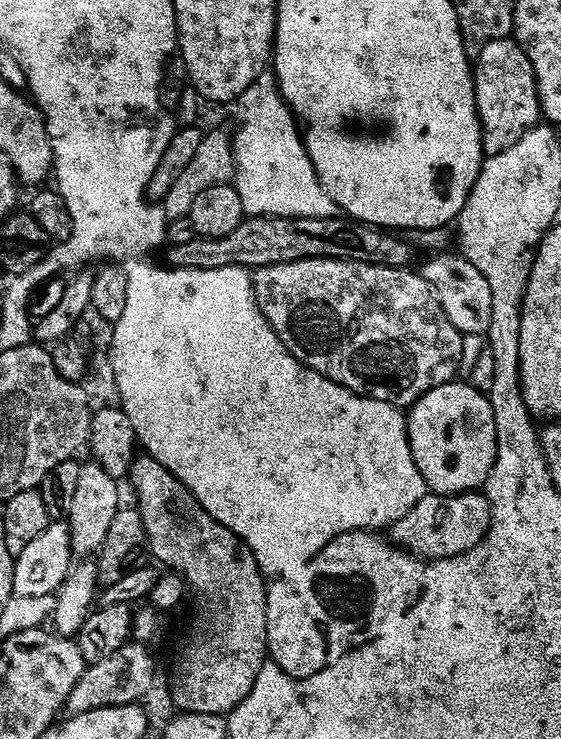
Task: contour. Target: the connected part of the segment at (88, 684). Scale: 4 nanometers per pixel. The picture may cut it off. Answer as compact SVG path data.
M129 642L114 658L106 658L106 662L85 667L78 686L70 693L66 705L69 717L90 714L94 710L126 706L127 704L139 705L152 692L156 684L156 660L148 653L149 649L139 642Z

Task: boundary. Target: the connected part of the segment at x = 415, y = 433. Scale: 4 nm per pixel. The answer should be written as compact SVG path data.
M471 382L460 383L430 390L407 413L414 462L427 487L438 496L459 496L461 492L483 489L496 461L494 410L481 389Z

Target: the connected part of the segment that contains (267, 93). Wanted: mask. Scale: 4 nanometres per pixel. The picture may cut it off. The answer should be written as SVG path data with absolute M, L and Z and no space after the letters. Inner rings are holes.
M275 75L259 76L250 90L242 93L238 104L244 107L244 113L240 116L240 129L234 132L234 186L242 198L245 217L277 216L293 220L336 216L338 209L334 198L326 194L314 170L298 121L280 95Z

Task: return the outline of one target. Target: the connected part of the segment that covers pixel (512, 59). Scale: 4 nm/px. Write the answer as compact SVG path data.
M515 39L495 40L480 49L474 60L476 101L484 127L485 157L497 156L514 146L530 129L541 123L540 95L534 66Z

